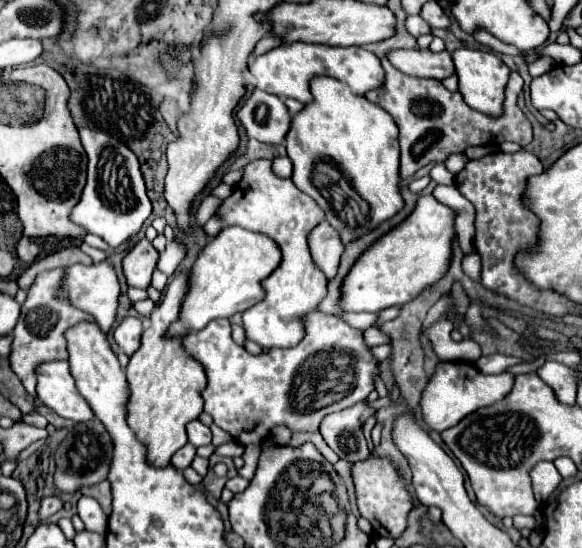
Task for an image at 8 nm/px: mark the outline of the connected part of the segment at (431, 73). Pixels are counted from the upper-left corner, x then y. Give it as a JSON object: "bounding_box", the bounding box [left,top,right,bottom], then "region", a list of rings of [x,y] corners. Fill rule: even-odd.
{"bounding_box":[387,50,453,80],"region":[[[389,50],[387,60],[407,76],[443,80],[453,74],[453,62],[447,50],[439,54],[431,50]]]}

